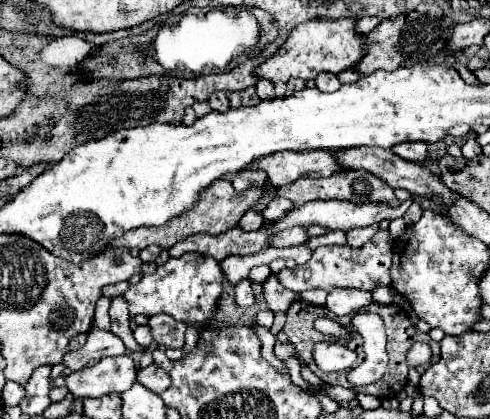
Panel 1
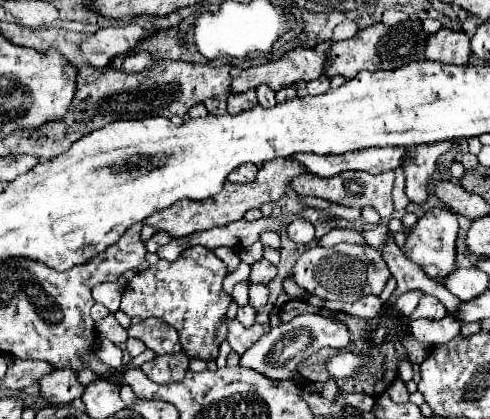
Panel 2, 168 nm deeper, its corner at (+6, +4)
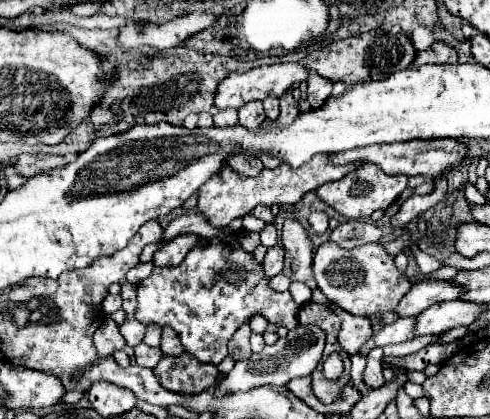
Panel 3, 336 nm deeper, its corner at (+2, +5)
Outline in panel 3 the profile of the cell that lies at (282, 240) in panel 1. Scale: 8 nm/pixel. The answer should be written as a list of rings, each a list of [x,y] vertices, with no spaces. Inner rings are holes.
[[[314,211],[314,213],[310,213],[308,223],[310,223],[310,227],[312,227],[314,233],[322,235],[328,229],[328,215],[322,213],[322,211]]]

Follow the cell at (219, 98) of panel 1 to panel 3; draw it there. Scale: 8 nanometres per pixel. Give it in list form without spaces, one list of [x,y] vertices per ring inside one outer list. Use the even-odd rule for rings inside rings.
[[[226,109],[226,111],[214,113],[214,125],[216,125],[216,127],[238,125],[238,113],[236,113],[236,109]]]

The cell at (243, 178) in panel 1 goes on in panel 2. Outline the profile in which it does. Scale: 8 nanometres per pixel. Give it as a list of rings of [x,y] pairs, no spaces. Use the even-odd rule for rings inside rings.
[[[238,166],[238,170],[234,170],[234,174],[230,174],[228,180],[236,184],[246,184],[256,178],[256,172],[258,172],[258,166]]]

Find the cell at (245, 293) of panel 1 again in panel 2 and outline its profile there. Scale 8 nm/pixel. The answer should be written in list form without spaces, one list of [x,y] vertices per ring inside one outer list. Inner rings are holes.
[[[246,304],[246,306],[238,308],[236,318],[238,318],[244,326],[252,326],[252,324],[254,324],[254,318],[256,318],[256,310],[254,310],[250,304]]]

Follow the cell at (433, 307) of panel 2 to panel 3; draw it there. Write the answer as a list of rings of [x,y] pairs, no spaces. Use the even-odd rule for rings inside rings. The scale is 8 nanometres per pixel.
[[[404,317],[404,319],[398,319],[392,325],[386,325],[378,335],[374,335],[372,339],[368,339],[368,343],[364,343],[364,347],[360,349],[360,355],[368,357],[370,349],[374,349],[374,347],[384,347],[384,345],[390,345],[390,343],[400,343],[400,341],[412,339],[414,323],[416,323],[414,317]]]

